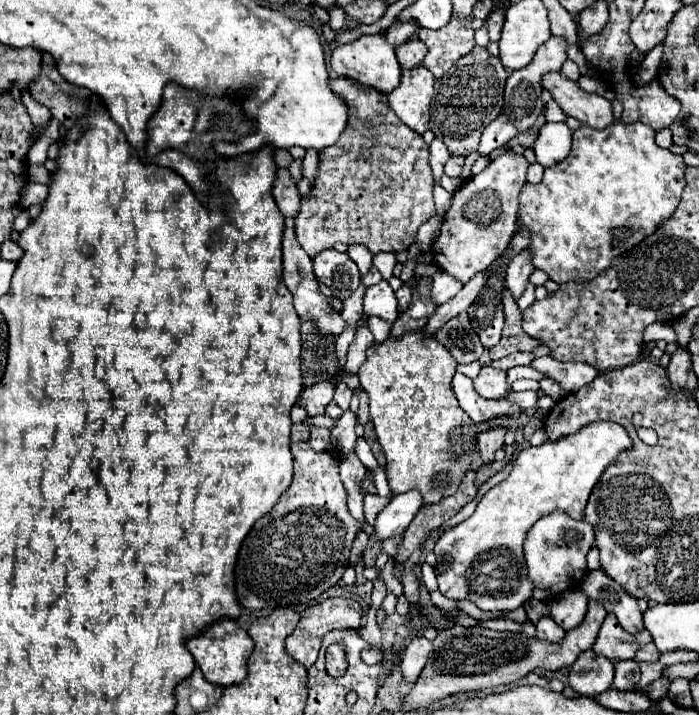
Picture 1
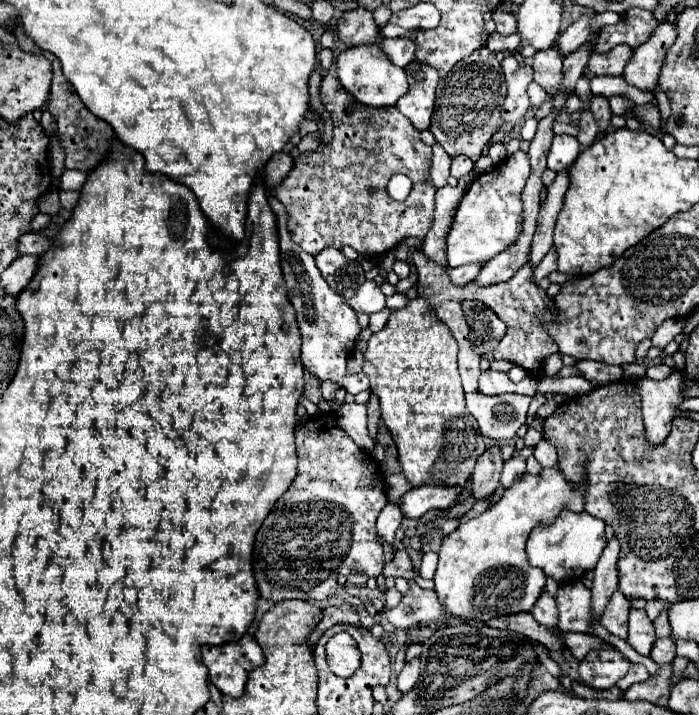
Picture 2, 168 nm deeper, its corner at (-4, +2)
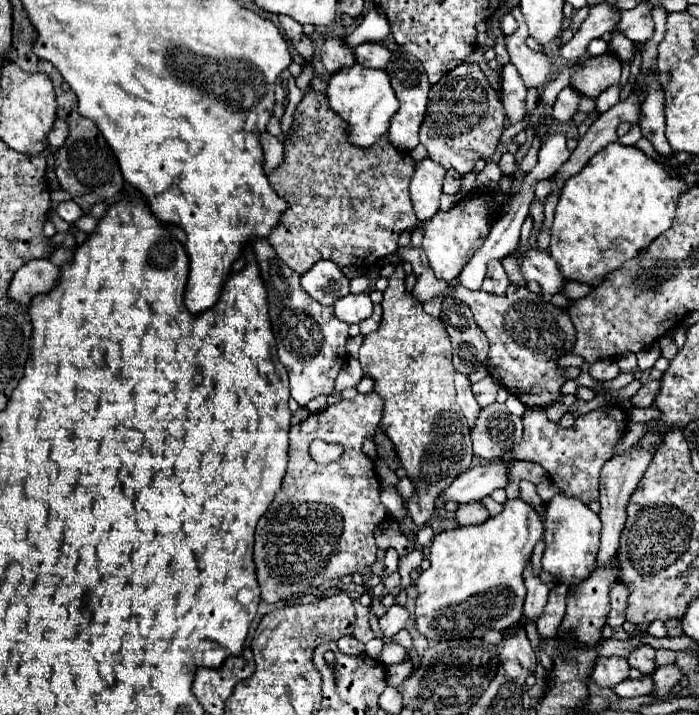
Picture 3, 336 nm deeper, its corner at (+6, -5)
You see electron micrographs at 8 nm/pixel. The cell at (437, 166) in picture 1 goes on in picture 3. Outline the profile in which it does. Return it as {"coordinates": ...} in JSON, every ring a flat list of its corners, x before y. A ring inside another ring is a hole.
{"coordinates":[[428,157,418,161,410,183,410,197,412,197,418,221,428,221,438,211,444,175,446,175,446,169,430,161]]}

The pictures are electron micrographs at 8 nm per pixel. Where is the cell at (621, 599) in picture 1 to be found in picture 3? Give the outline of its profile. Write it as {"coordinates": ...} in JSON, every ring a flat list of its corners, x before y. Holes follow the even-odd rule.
{"coordinates":[[638,645,636,649,632,649,632,653,626,657,630,667,640,669,644,675,650,675,656,667,654,667,654,649,650,645]]}

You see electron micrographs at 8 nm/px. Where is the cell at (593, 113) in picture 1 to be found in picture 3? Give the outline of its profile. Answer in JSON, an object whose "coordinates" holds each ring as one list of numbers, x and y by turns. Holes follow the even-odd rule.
{"coordinates":[[512,7,512,15,518,21,518,31,510,37,506,37,506,49,510,53,510,61,516,65,518,73,522,75,522,81,528,89,540,89,544,83,550,81,552,73,552,59,546,53,538,53,524,45,524,39,528,37,526,23,520,21,522,13,520,7]]}

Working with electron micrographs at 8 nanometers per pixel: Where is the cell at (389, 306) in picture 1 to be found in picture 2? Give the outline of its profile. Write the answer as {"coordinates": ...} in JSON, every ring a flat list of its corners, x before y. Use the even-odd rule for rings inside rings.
{"coordinates":[[364,282,358,292,354,294,354,298,348,300,348,304,356,310,356,312,366,312,366,314,374,314,386,308,386,296,382,294,380,286,376,282]]}

